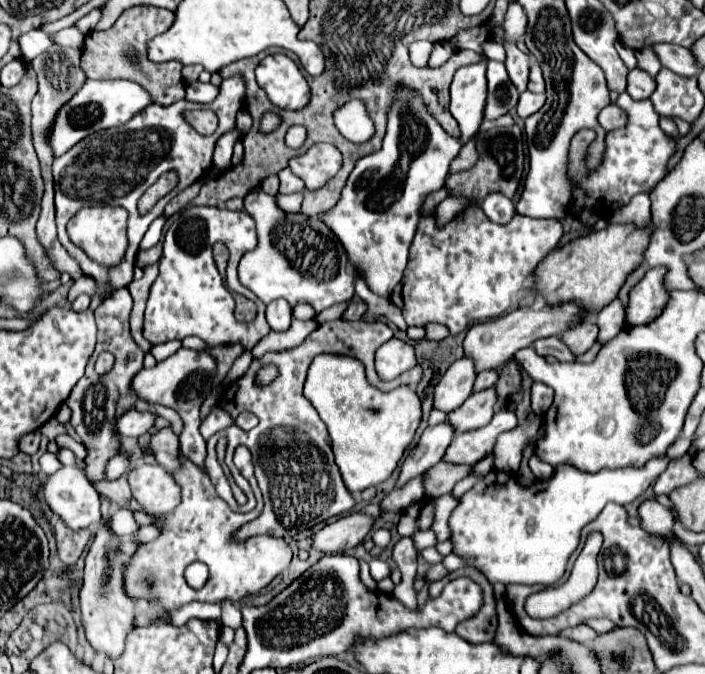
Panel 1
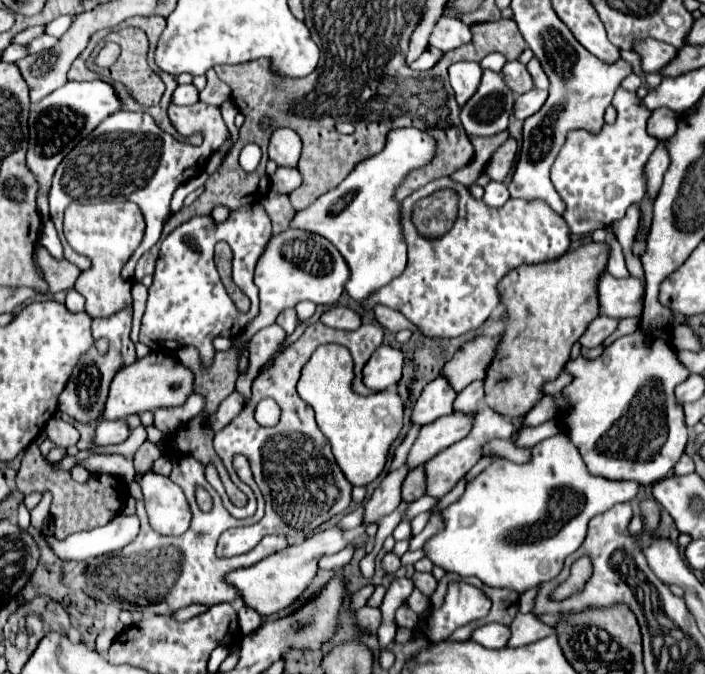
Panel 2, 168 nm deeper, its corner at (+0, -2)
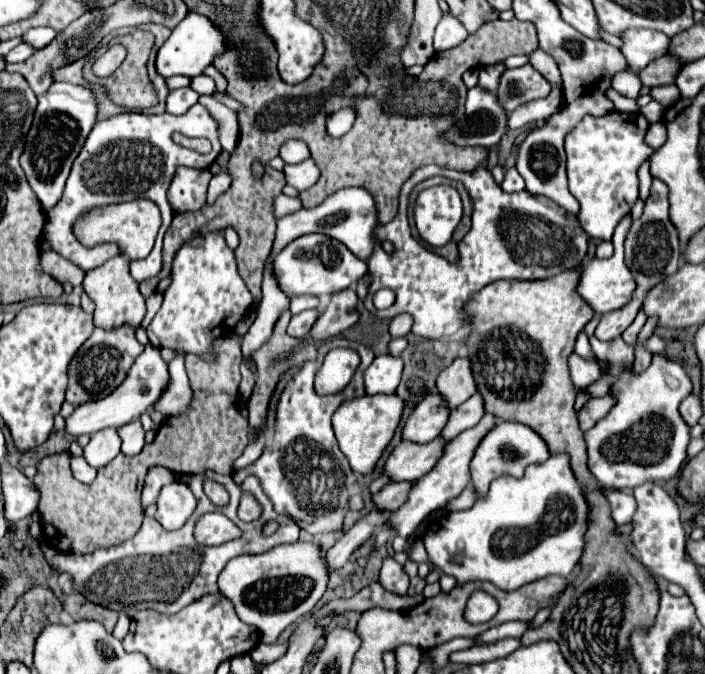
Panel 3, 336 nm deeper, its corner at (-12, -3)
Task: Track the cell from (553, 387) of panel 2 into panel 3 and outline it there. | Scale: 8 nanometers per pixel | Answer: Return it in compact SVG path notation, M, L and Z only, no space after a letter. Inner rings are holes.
M572 353L572 355L570 355L568 365L570 365L572 383L574 383L576 389L588 387L590 383L594 383L594 381L602 375L600 365L598 365L594 359L584 359L584 357L580 357L578 353Z

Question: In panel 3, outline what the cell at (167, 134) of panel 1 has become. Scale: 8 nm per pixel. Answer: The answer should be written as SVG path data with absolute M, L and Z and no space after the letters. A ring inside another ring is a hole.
M200 103L192 105L184 115L120 113L106 121L98 121L92 127L80 155L76 157L72 165L70 177L66 181L60 201L56 203L56 207L46 211L46 223L44 223L44 233L42 233L44 241L50 245L52 251L56 251L60 257L68 259L82 271L96 269L111 257L119 255L121 249L116 243L100 243L94 247L82 245L72 231L74 223L94 207L104 207L104 205L124 203L124 201L134 201L134 199L150 199L160 207L162 225L160 225L152 253L146 259L132 261L130 271L138 283L158 275L162 269L162 237L174 217L166 199L168 183L172 181L172 175L176 167L180 165L194 167L194 169L208 169L220 155L220 149L222 147L218 143L216 123ZM173 133L182 133L186 137L198 138L202 141L210 139L212 151L208 155L200 155L196 151L184 149L172 141Z

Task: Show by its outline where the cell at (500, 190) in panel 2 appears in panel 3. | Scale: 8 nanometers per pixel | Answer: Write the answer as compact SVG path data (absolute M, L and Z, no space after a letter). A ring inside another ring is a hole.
M516 167L506 169L506 177L504 177L504 181L502 181L502 189L508 191L508 193L524 191L524 179L522 179L522 175L516 171Z

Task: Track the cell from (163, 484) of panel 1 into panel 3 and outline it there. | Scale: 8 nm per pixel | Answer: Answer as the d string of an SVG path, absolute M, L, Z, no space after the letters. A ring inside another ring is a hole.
M172 483L160 491L156 521L164 529L174 531L186 523L188 515L192 515L194 509L196 509L196 499L188 489L188 485Z

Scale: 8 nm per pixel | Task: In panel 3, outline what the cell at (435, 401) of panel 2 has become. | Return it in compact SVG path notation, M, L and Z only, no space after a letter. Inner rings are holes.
M428 395L422 399L408 421L402 427L402 441L412 441L412 443L428 443L440 435L444 429L444 423L448 421L450 411L446 409L444 399L440 395Z

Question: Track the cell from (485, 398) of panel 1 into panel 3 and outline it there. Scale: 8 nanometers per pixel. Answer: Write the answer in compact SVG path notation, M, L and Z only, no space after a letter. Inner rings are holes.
M434 439L432 443L426 443L426 445L418 445L418 443L400 443L394 447L394 451L390 453L390 457L386 459L384 463L384 475L390 477L390 481L398 483L398 481L416 481L420 477L424 477L434 465L436 465L436 459L440 459L440 451L444 449L444 439Z

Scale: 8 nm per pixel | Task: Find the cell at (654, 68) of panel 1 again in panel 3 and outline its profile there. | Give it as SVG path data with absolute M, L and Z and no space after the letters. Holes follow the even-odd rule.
M664 85L650 91L650 97L658 101L662 107L672 107L680 99L680 91L676 85Z

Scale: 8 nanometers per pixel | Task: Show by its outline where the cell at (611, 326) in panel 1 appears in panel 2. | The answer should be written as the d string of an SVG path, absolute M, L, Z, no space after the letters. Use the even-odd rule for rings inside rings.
M608 228L608 242L610 242L610 260L608 260L608 272L614 276L614 278L626 278L628 276L628 270L626 270L626 264L624 264L624 256L622 256L622 248L618 244L618 240L614 238L612 230Z

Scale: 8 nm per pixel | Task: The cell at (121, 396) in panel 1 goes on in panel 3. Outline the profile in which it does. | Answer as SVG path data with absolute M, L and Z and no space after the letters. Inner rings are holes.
M100 327L94 329L88 341L84 341L84 347L76 351L68 365L68 389L66 389L66 401L72 405L86 403L90 399L102 399L104 395L112 393L124 379L136 357L142 353L142 345L134 337L132 327L120 327L116 331L104 331Z

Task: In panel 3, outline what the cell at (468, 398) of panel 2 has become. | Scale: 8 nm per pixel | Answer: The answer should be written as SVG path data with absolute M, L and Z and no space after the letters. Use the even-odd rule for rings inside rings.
M472 395L468 401L464 401L460 407L450 411L448 423L444 425L444 431L440 433L442 439L450 441L456 435L460 435L462 431L474 427L484 415L484 403L480 403L480 395Z

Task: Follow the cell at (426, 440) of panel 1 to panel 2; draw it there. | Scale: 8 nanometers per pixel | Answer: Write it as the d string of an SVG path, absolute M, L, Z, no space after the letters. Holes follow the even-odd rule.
M404 464L382 480L382 484L374 490L370 500L364 504L366 510L364 522L378 522L380 518L384 518L386 514L398 508L398 504L402 502L402 482L408 476L408 472L410 468Z

